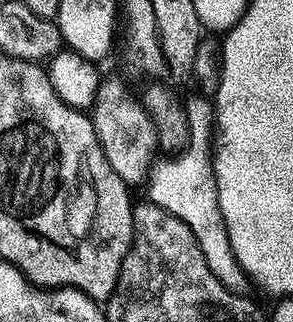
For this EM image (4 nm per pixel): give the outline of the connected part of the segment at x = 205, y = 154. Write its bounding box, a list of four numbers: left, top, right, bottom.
[146,95,250,294]

